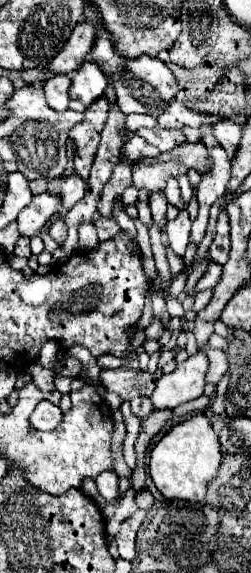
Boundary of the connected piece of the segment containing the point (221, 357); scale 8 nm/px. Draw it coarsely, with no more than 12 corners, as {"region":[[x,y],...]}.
{"region":[[223,350],[207,352],[211,364],[207,372],[207,384],[217,384],[229,370],[227,356]]}

